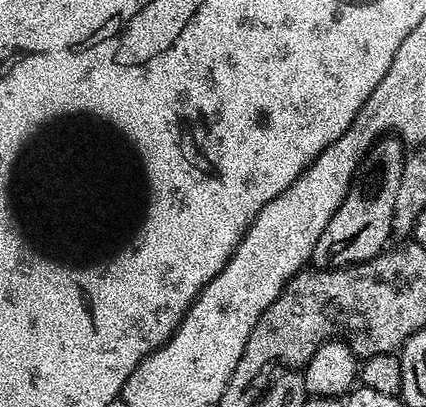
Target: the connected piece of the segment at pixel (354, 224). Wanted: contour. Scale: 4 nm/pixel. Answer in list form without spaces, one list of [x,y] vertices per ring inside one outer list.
[[[386,135],[375,141],[374,148],[366,154],[363,161],[358,164],[358,172],[354,175],[354,184],[346,193],[344,203],[328,219],[328,227],[316,239],[313,264],[319,269],[344,269],[347,265],[358,265],[362,261],[370,261],[387,248],[386,240],[394,233],[394,212],[396,211],[396,191],[400,188],[400,175],[406,162],[408,153],[403,142],[397,136]]]

